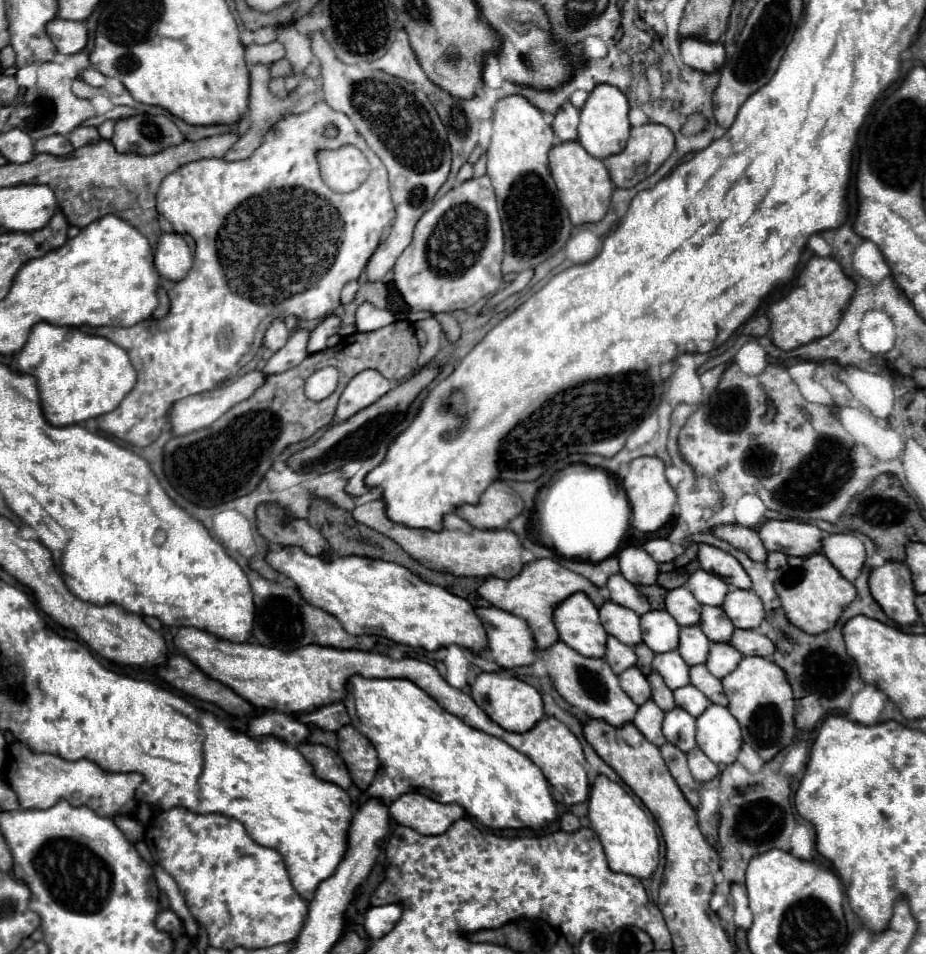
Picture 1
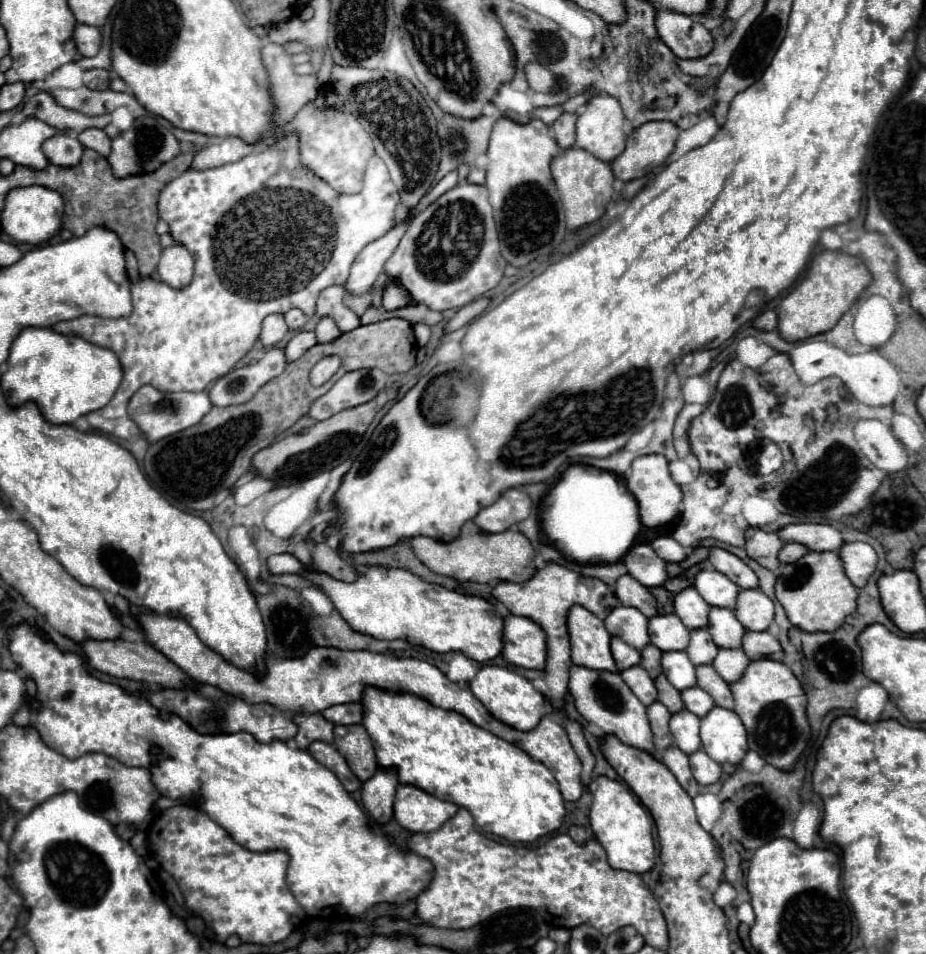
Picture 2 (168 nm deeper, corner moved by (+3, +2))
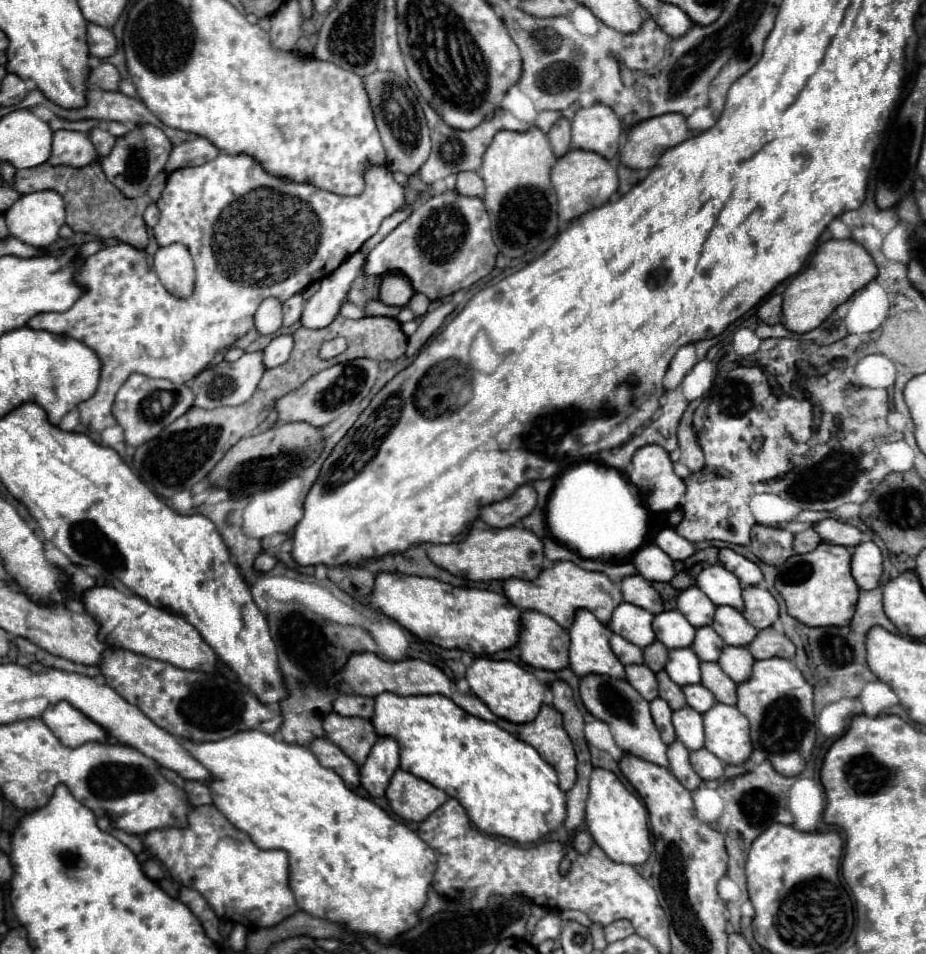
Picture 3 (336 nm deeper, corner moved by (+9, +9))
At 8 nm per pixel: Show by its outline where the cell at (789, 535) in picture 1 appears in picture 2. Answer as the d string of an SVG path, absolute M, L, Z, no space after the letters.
M793 523L775 531L785 543L803 543L809 551L837 551L843 545L841 533L831 525Z

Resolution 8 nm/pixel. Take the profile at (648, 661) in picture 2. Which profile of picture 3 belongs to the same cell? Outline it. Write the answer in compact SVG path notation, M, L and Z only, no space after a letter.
M653 642L651 646L647 646L647 648L643 650L643 654L645 654L645 664L647 664L653 672L659 672L659 670L665 668L669 650L667 650L661 642Z

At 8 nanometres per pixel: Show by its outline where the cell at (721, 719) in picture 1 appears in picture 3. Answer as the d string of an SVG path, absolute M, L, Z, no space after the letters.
M715 704L703 714L705 748L725 764L743 764L751 756L749 720L735 706Z

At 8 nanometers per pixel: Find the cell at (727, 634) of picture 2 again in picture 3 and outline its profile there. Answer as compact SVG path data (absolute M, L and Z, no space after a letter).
M717 606L715 620L711 626L727 646L747 646L749 640L753 640L753 636L757 636L759 632L745 620L739 610L729 606Z

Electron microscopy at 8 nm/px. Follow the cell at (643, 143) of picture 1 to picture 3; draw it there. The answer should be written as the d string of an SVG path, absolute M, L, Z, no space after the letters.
M663 114L637 124L625 138L619 152L621 164L629 168L653 168L667 148L691 138L683 114Z

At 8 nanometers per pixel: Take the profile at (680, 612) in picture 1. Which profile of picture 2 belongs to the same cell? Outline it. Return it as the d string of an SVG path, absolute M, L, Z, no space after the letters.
M687 587L673 597L673 609L675 609L675 615L683 619L683 625L687 629L701 629L707 625L709 605L693 587Z

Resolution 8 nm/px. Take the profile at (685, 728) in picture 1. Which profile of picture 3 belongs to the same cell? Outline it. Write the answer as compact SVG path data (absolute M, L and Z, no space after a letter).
M685 706L681 710L673 712L673 726L677 732L677 738L689 748L689 750L697 750L705 746L705 734L703 734L703 716Z

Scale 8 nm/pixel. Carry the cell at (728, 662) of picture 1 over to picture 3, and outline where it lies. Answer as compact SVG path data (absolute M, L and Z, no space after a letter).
M725 646L721 652L721 658L719 658L719 666L723 668L723 672L737 684L749 680L753 662L755 662L755 658L743 646Z

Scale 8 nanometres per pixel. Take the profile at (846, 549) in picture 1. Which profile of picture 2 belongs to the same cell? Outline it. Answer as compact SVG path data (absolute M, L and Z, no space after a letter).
M861 541L843 543L843 547L839 549L839 559L843 561L845 575L855 587L863 587L877 565L877 553L871 545Z

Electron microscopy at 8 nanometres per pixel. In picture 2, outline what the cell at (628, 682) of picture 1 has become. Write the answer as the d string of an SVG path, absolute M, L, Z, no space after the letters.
M641 665L621 671L621 677L643 705L651 705L653 701L657 701L657 689L653 685L653 679L647 675L647 671Z

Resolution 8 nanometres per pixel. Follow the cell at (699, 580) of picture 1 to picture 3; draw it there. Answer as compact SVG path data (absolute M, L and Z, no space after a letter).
M713 564L701 570L697 578L697 586L709 596L709 600L713 600L715 606L731 606L743 612L741 584L737 576L725 570L721 564Z

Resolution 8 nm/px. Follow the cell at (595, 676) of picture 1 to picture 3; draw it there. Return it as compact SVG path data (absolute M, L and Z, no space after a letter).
M599 674L585 676L585 678L581 678L581 700L583 700L585 708L597 720L603 720L609 724L611 734L623 752L633 754L641 760L665 766L665 768L669 766L667 744L661 740L659 730L653 724L653 718L649 712L649 702L645 698L641 698L641 694L627 680L613 680L609 676L599 676Z

